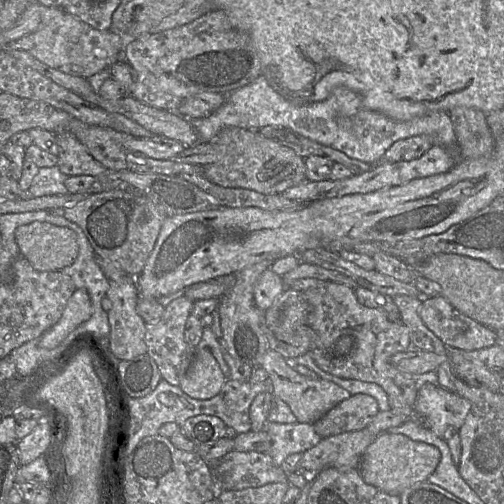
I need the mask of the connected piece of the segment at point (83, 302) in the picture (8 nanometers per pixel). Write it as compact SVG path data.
M76 289L71 295L64 311L52 327L39 337L39 345L45 349L57 347L73 330L92 315L92 305L86 289Z

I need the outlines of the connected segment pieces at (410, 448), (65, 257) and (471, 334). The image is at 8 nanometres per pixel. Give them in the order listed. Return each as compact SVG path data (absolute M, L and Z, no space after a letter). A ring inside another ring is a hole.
M381 433L365 450L359 471L367 484L400 496L410 486L427 480L437 468L440 455L439 449L433 445L413 441L402 434Z
M34 221L15 230L20 255L38 271L60 271L78 256L76 234L67 227Z
M441 295L423 297L419 315L447 348L473 351L497 342L497 333L457 310Z

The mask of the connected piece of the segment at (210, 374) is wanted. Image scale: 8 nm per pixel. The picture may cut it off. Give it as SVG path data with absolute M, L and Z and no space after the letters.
M196 348L194 359L180 380L180 389L189 397L207 400L216 396L227 378L206 348Z

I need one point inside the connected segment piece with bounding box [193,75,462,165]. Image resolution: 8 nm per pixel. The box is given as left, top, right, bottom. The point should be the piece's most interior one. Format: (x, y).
(340, 121)

